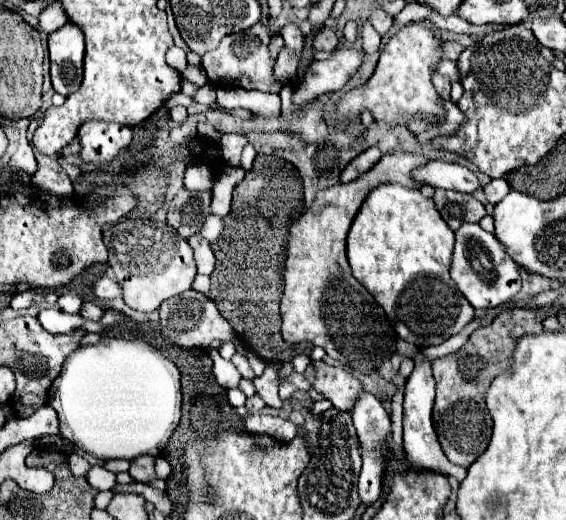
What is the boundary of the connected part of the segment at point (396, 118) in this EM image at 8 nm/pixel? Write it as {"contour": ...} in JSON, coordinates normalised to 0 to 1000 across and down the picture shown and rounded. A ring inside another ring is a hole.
{"contour":[[[740,40],[712,52],[673,98],[659,148],[641,167],[606,183],[602,194],[592,202],[595,229],[606,233],[634,221],[641,210],[652,210],[663,233],[680,233],[687,240],[716,240],[716,229],[733,217],[747,217],[751,233],[783,237],[786,213],[776,202],[779,187],[761,163],[761,133],[769,129],[769,117],[783,110],[779,102],[779,79],[761,67],[758,40]]]}

